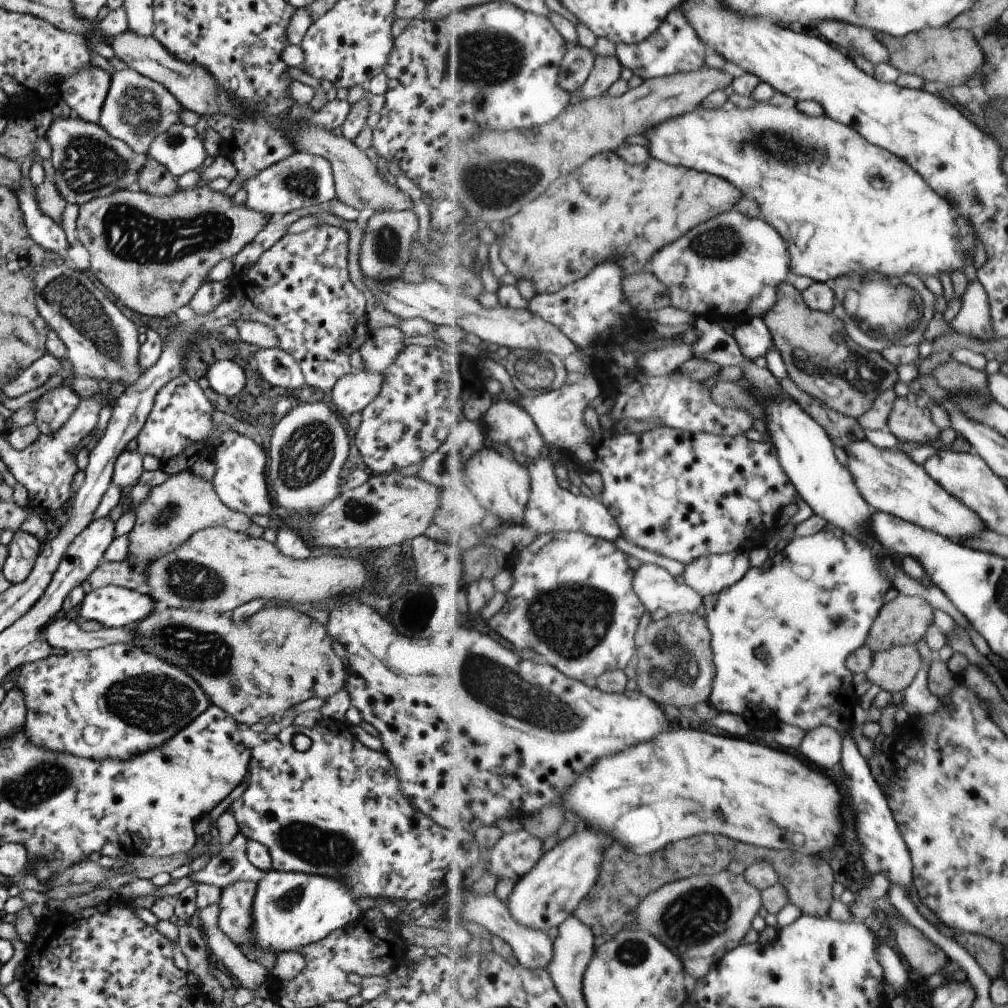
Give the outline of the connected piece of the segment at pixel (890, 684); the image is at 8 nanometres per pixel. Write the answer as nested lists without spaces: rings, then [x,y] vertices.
[[[899,645],[874,655],[873,666],[867,673],[868,680],[881,690],[902,692],[911,686],[919,674],[923,658],[915,645]]]

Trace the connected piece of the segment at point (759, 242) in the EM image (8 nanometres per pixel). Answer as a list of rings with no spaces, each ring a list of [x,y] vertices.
[[[737,209],[723,213],[719,218],[708,220],[689,230],[689,234],[665,245],[649,262],[649,269],[667,285],[672,305],[685,314],[705,317],[718,323],[721,320],[745,321],[763,317],[777,302],[777,288],[781,282],[792,282],[796,276],[792,270],[791,252],[784,236],[765,219],[753,218]]]

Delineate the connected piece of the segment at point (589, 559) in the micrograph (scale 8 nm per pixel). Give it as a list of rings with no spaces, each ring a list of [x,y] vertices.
[[[565,531],[537,535],[530,545],[522,547],[518,551],[516,565],[511,572],[514,583],[505,594],[505,606],[494,614],[487,623],[491,624],[491,628],[500,636],[511,642],[515,646],[515,650],[518,647],[530,648],[536,652],[536,656],[540,660],[556,666],[569,677],[587,683],[595,683],[599,677],[609,671],[626,670],[629,662],[633,660],[633,656],[637,656],[635,650],[638,650],[638,648],[637,644],[635,644],[635,635],[639,628],[639,622],[641,622],[641,616],[645,614],[646,606],[634,589],[635,573],[636,571],[632,570],[629,562],[627,562],[627,554],[614,541],[597,538],[583,531]]]

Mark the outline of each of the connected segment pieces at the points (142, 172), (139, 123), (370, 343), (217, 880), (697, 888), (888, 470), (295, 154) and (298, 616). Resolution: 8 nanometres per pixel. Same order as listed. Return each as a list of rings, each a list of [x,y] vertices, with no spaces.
[[[149,156],[138,170],[136,182],[139,191],[150,195],[167,196],[177,190],[172,174]]]
[[[128,68],[115,71],[110,76],[106,97],[101,105],[96,123],[109,136],[123,141],[135,154],[145,155],[149,145],[159,133],[165,132],[171,125],[179,123],[181,109],[183,108],[179,101],[161,83]]]
[[[394,326],[377,327],[371,330],[361,343],[358,352],[365,371],[383,373],[405,348],[404,334]]]
[[[239,830],[216,855],[210,856],[208,867],[198,872],[189,872],[188,879],[194,884],[207,883],[220,890],[237,881],[251,881],[256,884],[265,874],[257,870],[246,857],[246,840]]]
[[[718,871],[714,875],[697,875],[681,879],[681,882],[669,883],[640,902],[636,923],[638,928],[650,932],[665,946],[668,946],[681,960],[689,958],[711,958],[717,950],[729,942],[741,944],[746,934],[752,929],[752,922],[757,912],[764,906],[762,892],[748,879],[747,875]]]
[[[867,439],[850,442],[845,452],[848,458],[847,467],[856,479],[858,489],[875,512],[894,514],[953,540],[987,529],[984,519],[945,490],[945,487],[928,473],[925,464],[913,462],[907,453],[895,448],[879,448]]]
[[[293,151],[282,161],[273,163],[259,174],[243,179],[244,205],[251,210],[278,217],[309,206],[325,205],[336,198],[330,164],[326,158],[310,155],[305,151]]]
[[[266,606],[257,611],[253,616],[245,619],[241,623],[233,623],[229,616],[220,615],[218,612],[194,611],[189,609],[172,609],[167,607],[162,612],[156,610],[149,613],[143,620],[136,623],[134,629],[140,634],[140,644],[135,645],[146,653],[160,658],[163,661],[170,662],[171,665],[178,666],[184,670],[201,687],[205,696],[214,704],[224,710],[229,716],[232,716],[238,724],[248,724],[258,727],[265,716],[273,716],[277,712],[286,712],[295,704],[303,702],[308,698],[328,699],[332,694],[344,688],[346,679],[346,670],[343,668],[341,660],[333,653],[331,649],[331,638],[325,631],[324,626],[310,619],[304,610],[296,610],[287,606]]]

